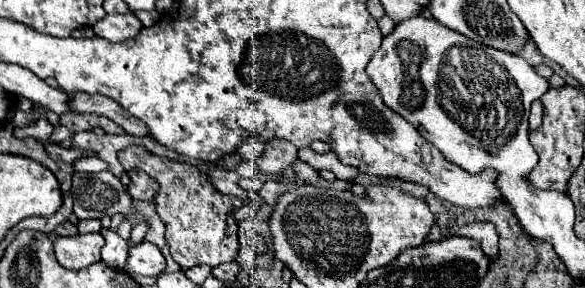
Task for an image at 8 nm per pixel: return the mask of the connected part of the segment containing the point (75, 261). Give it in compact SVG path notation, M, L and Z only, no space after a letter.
M85 233L73 237L57 237L55 239L55 255L61 267L79 271L89 267L91 263L101 261L103 247L101 233Z

